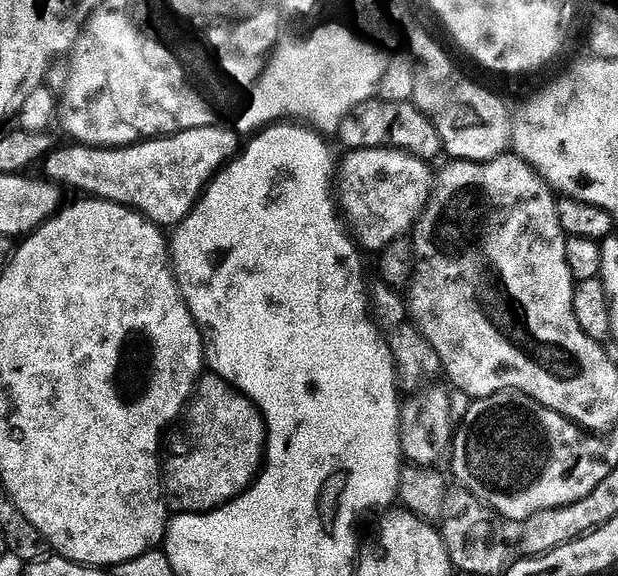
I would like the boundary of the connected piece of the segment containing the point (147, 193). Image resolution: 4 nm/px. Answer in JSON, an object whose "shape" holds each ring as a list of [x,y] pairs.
{"shape":[[[233,127],[197,128],[184,130],[175,136],[163,136],[157,140],[144,140],[128,148],[87,148],[85,146],[70,146],[51,151],[44,161],[45,179],[63,189],[75,188],[78,192],[87,192],[87,197],[99,200],[110,200],[113,204],[122,204],[133,208],[147,216],[153,224],[170,230],[173,224],[182,224],[198,208],[200,197],[211,186],[211,181],[238,155],[240,151],[240,136]]]}

